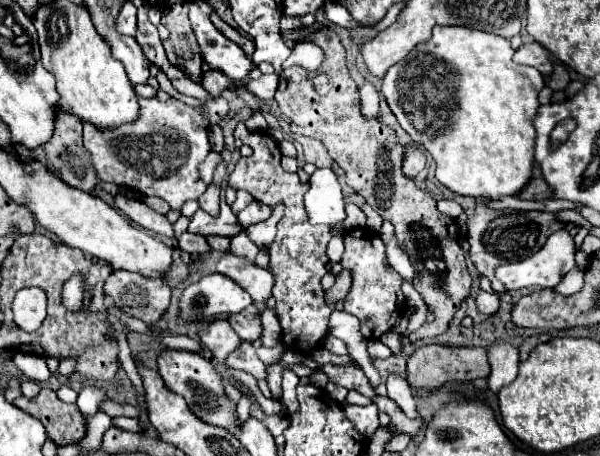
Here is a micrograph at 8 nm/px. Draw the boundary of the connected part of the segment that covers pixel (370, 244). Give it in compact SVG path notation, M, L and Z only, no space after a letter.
M352 229L344 233L344 255L340 265L350 271L352 285L344 299L344 311L356 315L362 323L362 335L366 339L380 339L390 331L406 311L406 299L402 293L402 275L398 275L388 263L384 253L384 243L380 235L372 229Z

